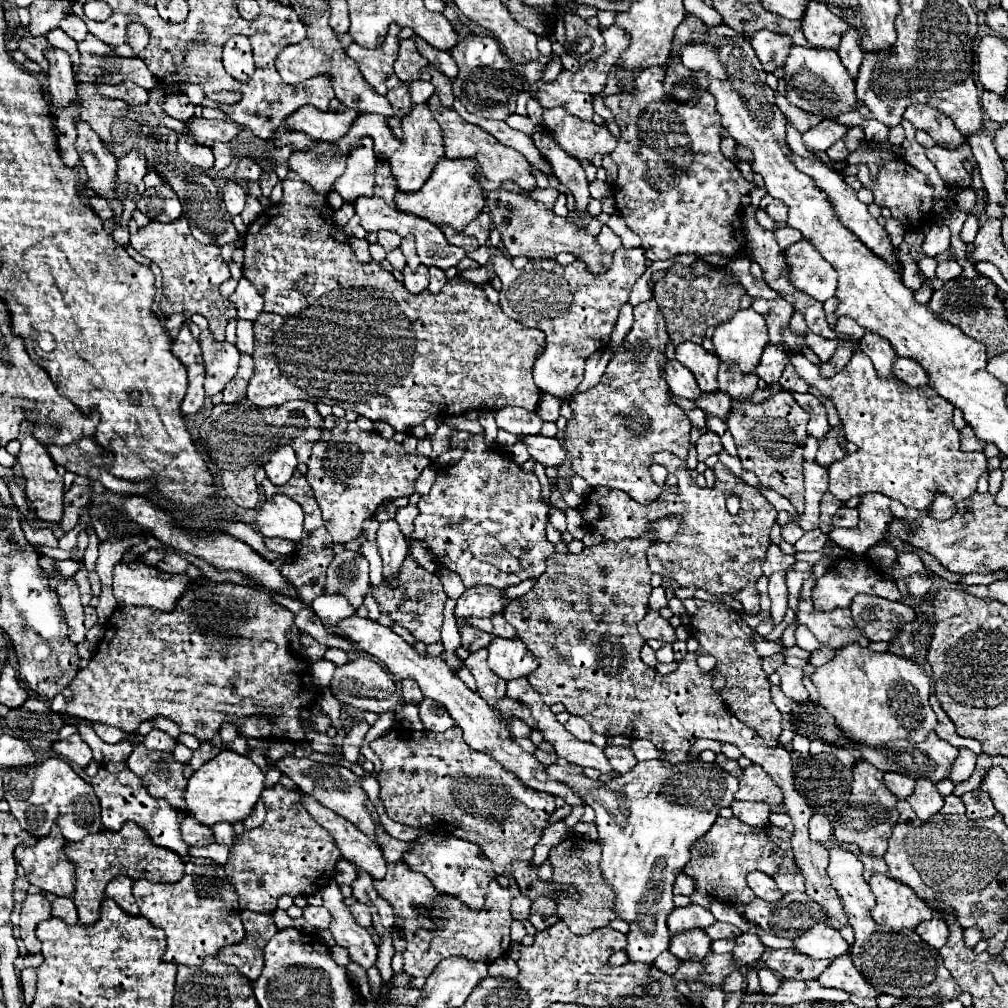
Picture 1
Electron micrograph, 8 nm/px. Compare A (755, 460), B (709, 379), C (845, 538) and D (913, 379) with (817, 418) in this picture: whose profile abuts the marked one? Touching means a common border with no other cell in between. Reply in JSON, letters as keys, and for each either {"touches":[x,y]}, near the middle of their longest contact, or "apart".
{"A":{"touches":[804,411]},"B":"apart","C":"apart","D":"apart"}

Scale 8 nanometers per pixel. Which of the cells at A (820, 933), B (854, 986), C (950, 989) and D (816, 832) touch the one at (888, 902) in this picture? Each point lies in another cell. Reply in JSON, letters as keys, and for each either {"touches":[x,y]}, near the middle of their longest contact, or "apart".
{"A":"apart","B":"apart","C":{"touches":[879,923]},"D":"apart"}

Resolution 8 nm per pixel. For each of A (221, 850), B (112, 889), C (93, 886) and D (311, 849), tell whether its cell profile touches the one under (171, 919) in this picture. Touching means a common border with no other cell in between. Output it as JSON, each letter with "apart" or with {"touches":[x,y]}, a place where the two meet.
{"A":{"touches":[209,860]},"B":{"touches":[134,898]},"C":{"touches":[164,882]},"D":{"touches":[233,889]}}

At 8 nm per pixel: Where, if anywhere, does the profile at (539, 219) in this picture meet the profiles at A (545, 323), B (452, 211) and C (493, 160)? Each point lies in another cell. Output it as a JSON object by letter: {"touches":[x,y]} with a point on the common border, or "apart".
{"A":{"touches":[592,272]},"B":{"touches":[484,201]},"C":{"touches":[493,189]}}

